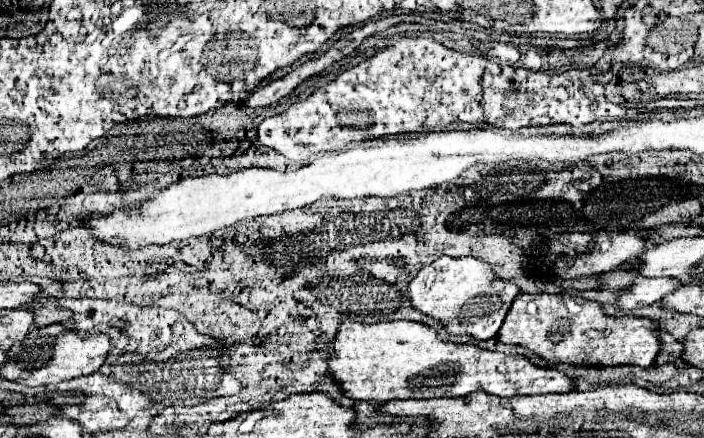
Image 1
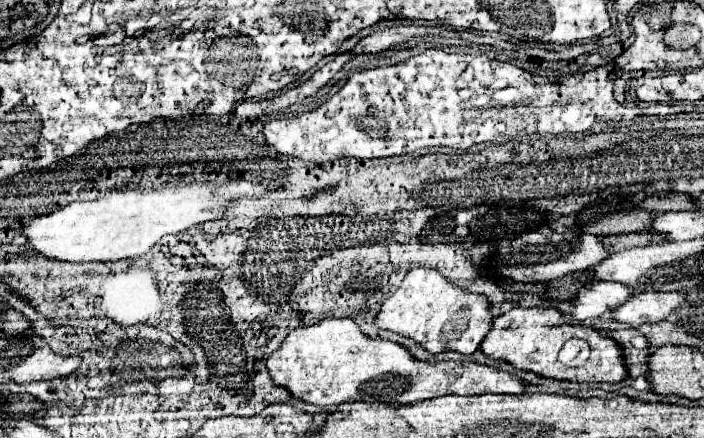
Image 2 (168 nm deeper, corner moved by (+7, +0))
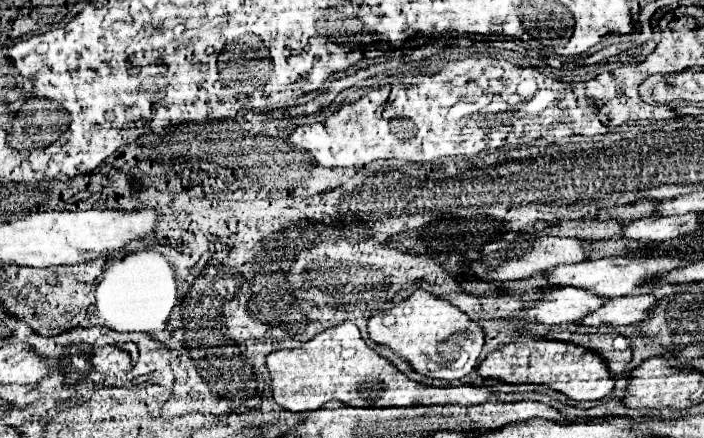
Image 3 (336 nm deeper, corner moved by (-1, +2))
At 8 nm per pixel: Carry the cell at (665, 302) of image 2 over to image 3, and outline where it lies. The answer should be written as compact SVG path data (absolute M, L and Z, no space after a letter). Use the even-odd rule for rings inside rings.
M638 294L638 296L622 296L610 298L602 308L582 318L582 324L590 326L622 326L622 324L640 324L648 318L654 304L658 304L658 296L654 294Z

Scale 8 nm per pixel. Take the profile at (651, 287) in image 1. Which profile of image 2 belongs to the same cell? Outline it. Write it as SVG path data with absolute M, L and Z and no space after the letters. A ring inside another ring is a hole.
M588 282L582 286L572 300L574 308L570 316L574 320L588 320L598 318L616 306L624 304L626 298L632 296L632 290L624 290L618 282Z

